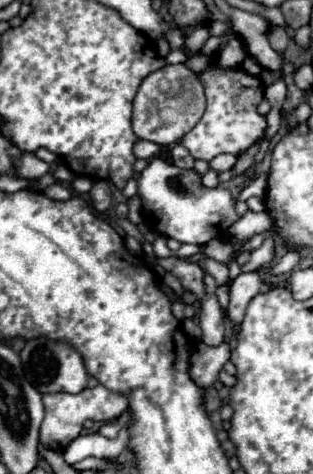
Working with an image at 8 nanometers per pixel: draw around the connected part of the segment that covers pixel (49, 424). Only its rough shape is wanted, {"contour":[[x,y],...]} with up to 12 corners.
{"contour":[[103,384],[79,394],[45,394],[41,442],[53,450],[87,420],[107,422],[127,396]]}

